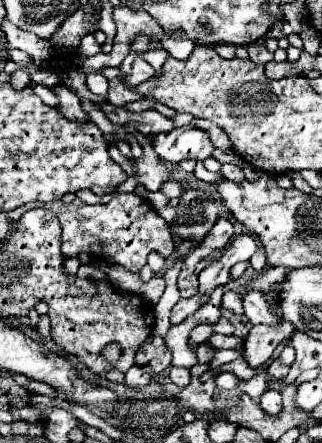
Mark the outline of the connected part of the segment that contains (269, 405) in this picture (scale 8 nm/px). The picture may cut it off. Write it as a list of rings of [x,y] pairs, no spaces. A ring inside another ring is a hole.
[[[276,390],[264,392],[260,406],[262,406],[264,412],[268,412],[268,414],[272,414],[272,416],[278,414],[278,412],[282,410],[282,396],[280,396],[280,392],[276,392]]]

